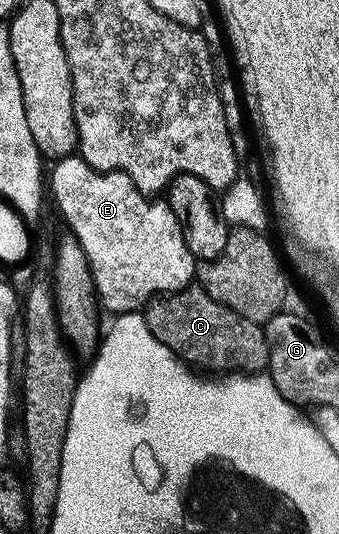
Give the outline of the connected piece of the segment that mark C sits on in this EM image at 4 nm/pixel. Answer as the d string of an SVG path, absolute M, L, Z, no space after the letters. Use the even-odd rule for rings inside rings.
M201 286L184 288L181 292L152 300L145 309L145 319L151 333L188 365L200 369L216 368L219 374L263 374L268 371L271 347L266 331L217 302Z

